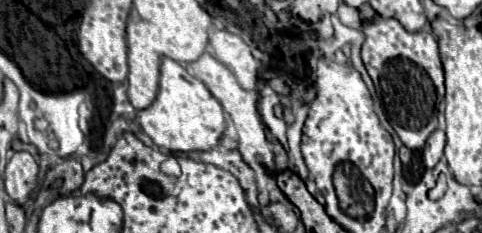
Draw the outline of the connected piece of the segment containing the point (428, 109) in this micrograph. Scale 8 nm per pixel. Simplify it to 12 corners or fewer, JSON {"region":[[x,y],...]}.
{"region":[[366,24],[362,62],[400,140],[436,130],[444,70],[432,32]]}

